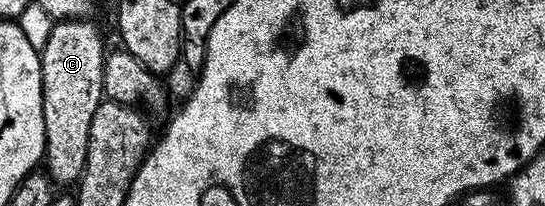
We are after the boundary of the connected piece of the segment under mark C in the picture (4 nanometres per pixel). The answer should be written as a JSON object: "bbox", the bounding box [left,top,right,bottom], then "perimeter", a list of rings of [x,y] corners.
{"bbox":[40,19,107,186],"perimeter":[[[62,19],[51,24],[48,43],[40,50],[42,58],[42,110],[44,111],[44,135],[46,151],[44,169],[55,186],[73,186],[84,171],[88,159],[88,130],[92,127],[92,115],[104,99],[104,63],[107,46],[102,46],[102,33],[90,19]]]}

